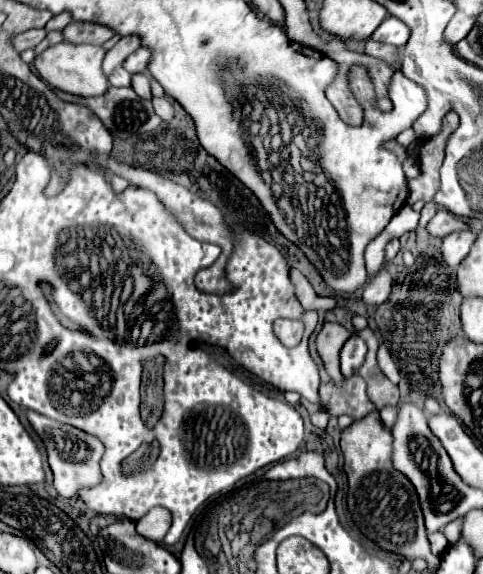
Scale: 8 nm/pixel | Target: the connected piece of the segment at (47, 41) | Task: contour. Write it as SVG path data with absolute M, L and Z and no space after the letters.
M50 31L50 33L44 37L44 41L42 41L34 51L36 51L36 55L40 55L44 49L48 49L50 45L60 43L60 41L62 41L62 33L60 33L60 31Z

